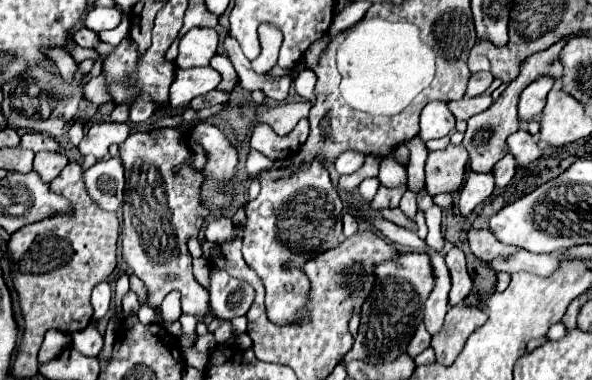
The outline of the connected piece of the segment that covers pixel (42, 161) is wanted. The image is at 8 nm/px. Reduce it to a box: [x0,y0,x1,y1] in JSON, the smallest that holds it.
[33,152,69,182]

